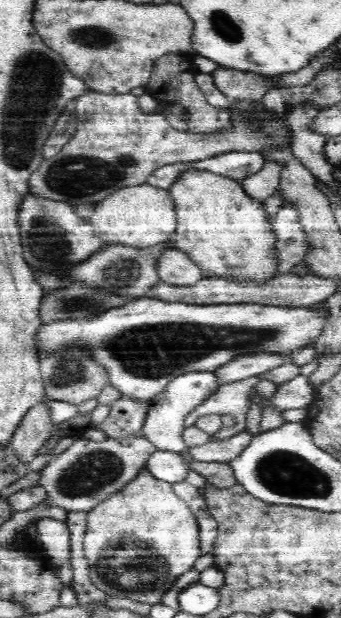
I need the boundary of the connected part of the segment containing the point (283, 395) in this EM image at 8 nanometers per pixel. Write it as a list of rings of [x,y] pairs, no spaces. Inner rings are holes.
[[[300,373],[291,381],[279,384],[277,391],[269,398],[269,404],[283,411],[285,409],[305,408],[315,400],[315,389],[311,387],[308,377]]]

